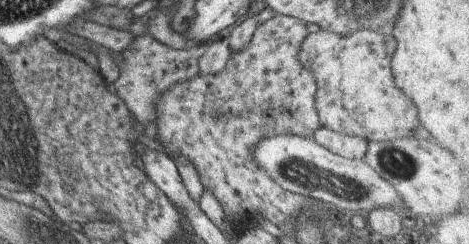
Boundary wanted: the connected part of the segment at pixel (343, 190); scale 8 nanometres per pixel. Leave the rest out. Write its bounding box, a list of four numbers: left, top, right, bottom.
[253,135,407,217]

